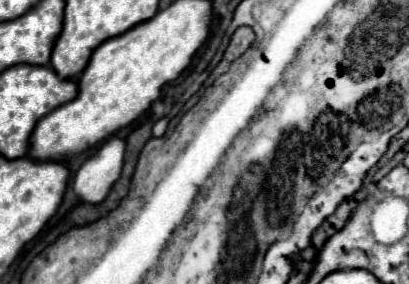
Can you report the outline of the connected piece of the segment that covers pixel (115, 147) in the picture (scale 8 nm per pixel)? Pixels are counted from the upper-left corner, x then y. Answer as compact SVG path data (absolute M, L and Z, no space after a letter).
M120 138L106 140L74 176L74 192L82 202L100 204L112 184L120 178L124 164L124 142Z

